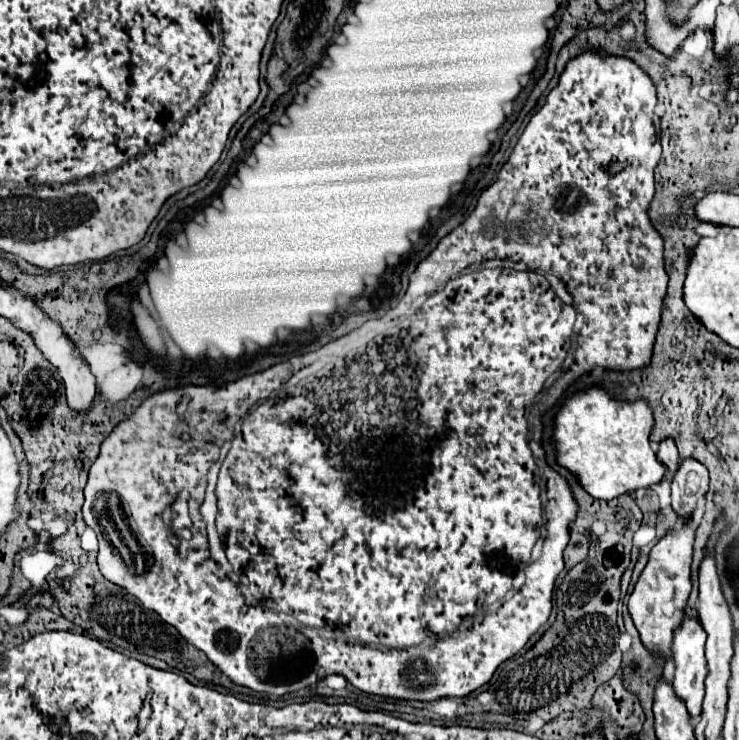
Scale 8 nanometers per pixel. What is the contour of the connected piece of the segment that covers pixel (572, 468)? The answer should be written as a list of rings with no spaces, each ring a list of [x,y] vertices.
[[[594,385],[566,397],[554,417],[552,443],[556,449],[556,463],[568,469],[588,495],[602,501],[656,485],[662,481],[666,467],[656,459],[650,447],[652,429],[654,413],[644,399],[618,399]]]

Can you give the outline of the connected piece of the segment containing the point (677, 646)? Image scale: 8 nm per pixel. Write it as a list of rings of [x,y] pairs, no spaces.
[[[686,617],[682,627],[674,635],[674,663],[676,675],[672,687],[678,699],[684,701],[690,717],[702,713],[704,679],[706,679],[706,657],[704,657],[706,631],[698,619]]]

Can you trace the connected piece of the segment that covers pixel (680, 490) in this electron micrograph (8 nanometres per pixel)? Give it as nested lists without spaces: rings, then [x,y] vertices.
[[[684,459],[678,473],[674,475],[672,487],[672,509],[682,519],[692,519],[698,509],[698,501],[708,491],[708,471],[696,459]]]

